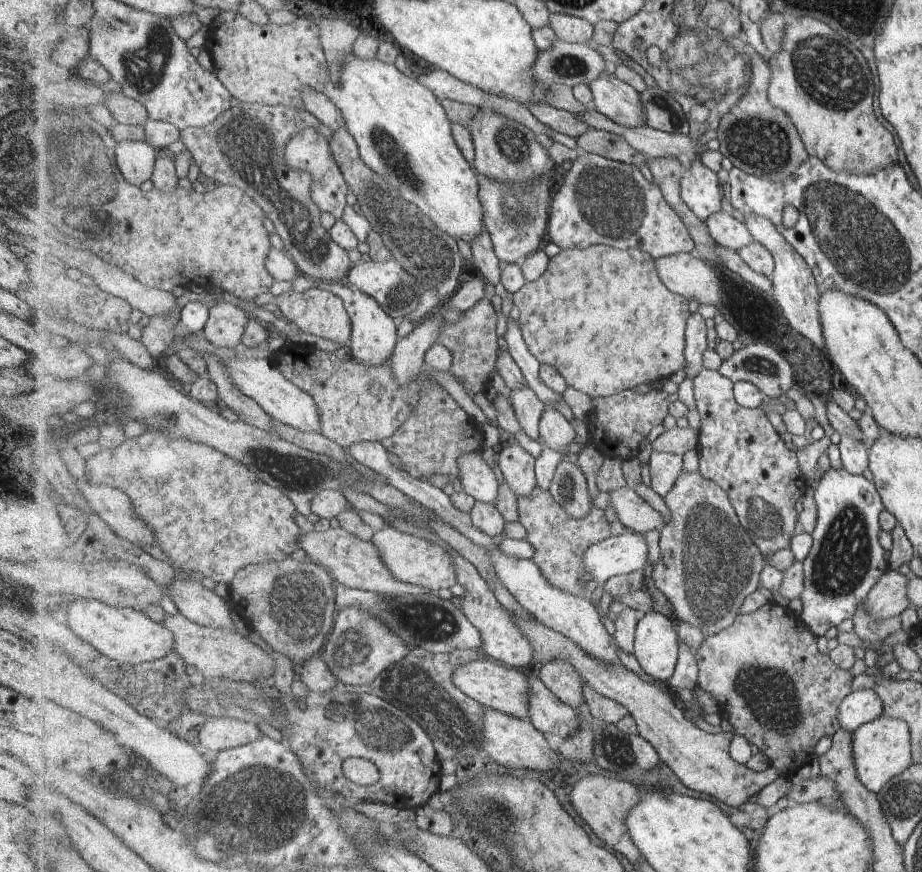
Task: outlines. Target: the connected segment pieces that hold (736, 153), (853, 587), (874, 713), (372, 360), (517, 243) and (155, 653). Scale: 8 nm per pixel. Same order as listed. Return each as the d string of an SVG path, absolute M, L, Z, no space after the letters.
M751 52L751 84L747 94L733 106L729 114L725 114L716 132L719 149L733 166L753 174L763 176L773 182L785 182L795 174L800 166L809 158L804 139L800 131L793 124L793 119L785 114L785 110L773 106L769 98L769 82L772 78L772 69L769 62L758 54Z
M841 468L838 471L829 469L820 480L820 483L815 486L814 500L818 509L818 524L813 532L814 544L812 550L804 561L804 590L800 595L802 602L802 613L799 615L802 622L817 636L822 636L829 630L839 626L841 622L845 622L847 619L854 619L861 604L868 598L868 595L872 592L872 589L880 582L885 571L885 560L883 560L883 550L881 550L881 544L879 544L879 530L882 530L880 526L880 515L884 511L884 506L881 503L880 492L877 491L874 482L869 482L865 476L850 474L845 468Z
M873 689L853 692L840 707L840 729L855 733L863 724L882 716L880 697Z
M317 282L312 285L319 289L333 291L335 294L343 298L347 312L352 320L352 338L349 344L351 348L351 356L365 366L381 366L392 358L397 343L400 341L398 335L398 320L394 319L390 314L385 312L385 309L375 298L371 298L369 294L361 292L361 290L353 287L350 284L340 282Z
M478 174L478 177L480 178L481 204L484 206L484 221L491 234L494 250L499 260L503 260L507 265L525 262L531 254L541 250L541 246L545 246L545 234L549 234L549 219L550 212L553 210L554 193L558 188L549 179L549 175L529 182L499 182L483 174Z
M79 600L73 604L73 616L67 616L73 622L79 638L93 644L97 650L115 658L119 662L136 664L161 660L175 652L175 637L167 626L151 620L145 613L133 607L115 607L97 600Z

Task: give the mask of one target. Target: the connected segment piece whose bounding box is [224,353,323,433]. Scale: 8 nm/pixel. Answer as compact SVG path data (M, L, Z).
M239 353L234 360L227 359L224 363L227 363L227 372L237 384L237 390L257 401L275 420L291 425L293 431L322 432L320 407L316 399L300 386L293 384L272 364L271 359L245 359Z

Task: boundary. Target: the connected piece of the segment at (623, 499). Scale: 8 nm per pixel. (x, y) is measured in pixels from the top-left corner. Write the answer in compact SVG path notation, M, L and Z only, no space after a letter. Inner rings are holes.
M623 487L610 492L609 506L617 514L627 530L635 533L661 531L667 524L660 513L655 511L635 489Z

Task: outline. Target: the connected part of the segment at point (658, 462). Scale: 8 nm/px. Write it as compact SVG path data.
M653 451L648 465L651 488L667 497L683 474L683 456Z

